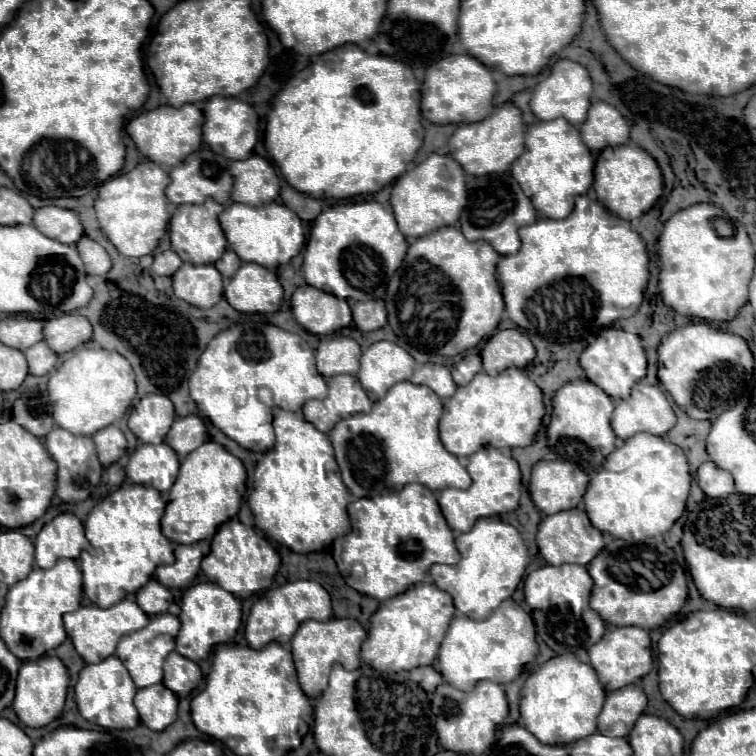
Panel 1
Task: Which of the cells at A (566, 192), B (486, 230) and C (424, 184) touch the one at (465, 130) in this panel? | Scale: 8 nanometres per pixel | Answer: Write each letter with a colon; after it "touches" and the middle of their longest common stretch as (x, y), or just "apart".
A: touches (523, 152)
B: touches (488, 174)
C: touches (459, 164)

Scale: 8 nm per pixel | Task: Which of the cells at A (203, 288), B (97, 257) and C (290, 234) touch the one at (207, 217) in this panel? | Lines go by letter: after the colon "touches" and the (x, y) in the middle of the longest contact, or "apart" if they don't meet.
A: touches (202, 263)
B: apart
C: touches (221, 226)

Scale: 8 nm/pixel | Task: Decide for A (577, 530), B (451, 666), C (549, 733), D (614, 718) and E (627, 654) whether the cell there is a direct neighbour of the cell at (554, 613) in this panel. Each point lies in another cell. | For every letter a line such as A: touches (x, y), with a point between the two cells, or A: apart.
A: touches (565, 563)
B: touches (534, 626)
C: touches (565, 653)
D: apart
E: touches (599, 640)

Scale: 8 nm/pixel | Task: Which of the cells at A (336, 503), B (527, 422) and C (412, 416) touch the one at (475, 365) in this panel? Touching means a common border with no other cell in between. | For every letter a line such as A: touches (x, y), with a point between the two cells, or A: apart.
A: apart
B: touches (471, 380)
C: apart

